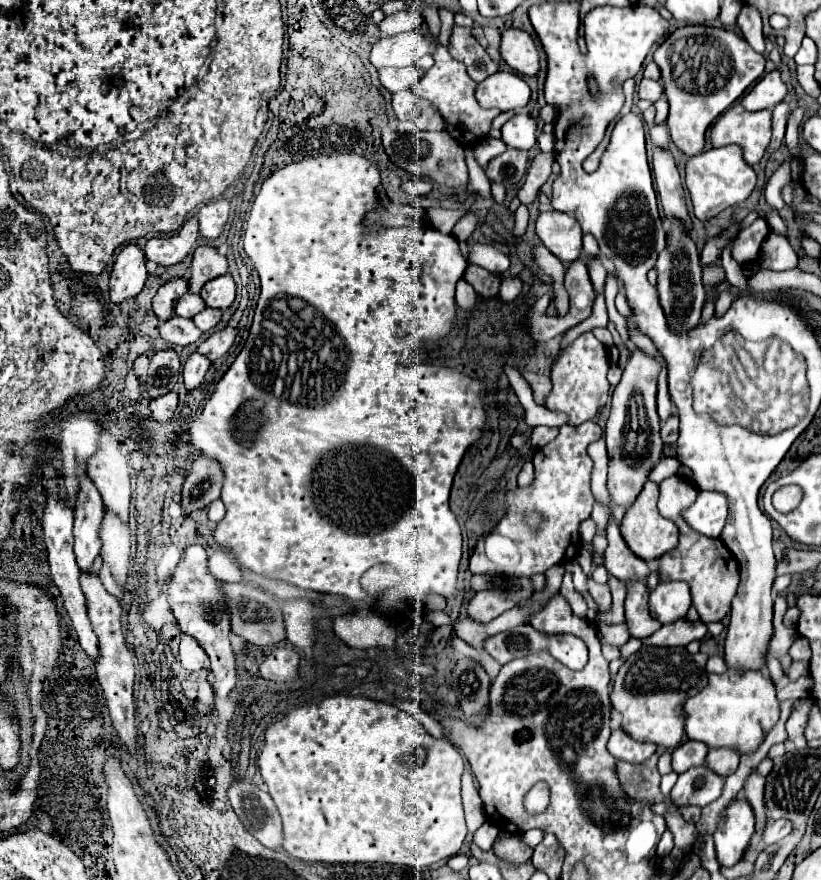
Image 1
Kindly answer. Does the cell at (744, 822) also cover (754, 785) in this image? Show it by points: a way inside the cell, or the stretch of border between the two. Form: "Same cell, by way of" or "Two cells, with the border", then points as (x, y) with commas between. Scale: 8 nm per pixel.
Two cells, with the border (741, 794), (747, 798), (749, 804), (753, 807), (756, 820), (755, 833), (751, 838), (749, 847), (744, 851), (744, 855)

